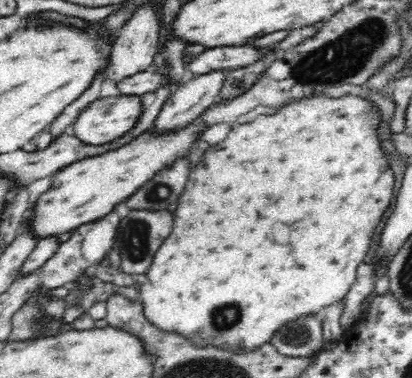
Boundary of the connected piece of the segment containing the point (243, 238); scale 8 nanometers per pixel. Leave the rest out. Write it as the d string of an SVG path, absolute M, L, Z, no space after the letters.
M345 96L345 98L335 98L335 100L311 100L311 102L305 102L305 104L295 104L295 106L287 106L283 110L279 110L277 114L273 116L257 116L251 124L236 124L233 125L229 136L227 136L223 142L211 145L202 154L202 157L195 163L195 166L191 168L191 176L189 176L189 182L183 190L183 194L179 196L179 202L177 202L177 208L173 212L173 228L171 228L171 234L163 240L163 244L157 248L155 256L153 256L153 264L149 266L147 272L145 272L145 284L134 287L135 298L141 303L143 307L143 316L157 329L163 333L173 332L173 335L179 335L185 337L187 341L197 345L199 348L215 348L224 349L225 351L231 351L233 353L255 353L259 351L265 344L272 342L272 337L277 334L279 328L283 328L285 324L297 321L302 317L311 317L324 311L326 307L334 304L338 300L342 300L349 293L350 288L355 282L355 276L357 276L357 265L363 263L363 258L367 256L369 248L371 248L371 235L373 234L373 228L381 222L379 218L383 216L383 211L391 204L391 198L393 198L393 170L389 168L389 162L383 158L383 152L379 146L379 140L377 139L377 113L371 114L371 108L365 104L365 100L361 100L361 96Z

